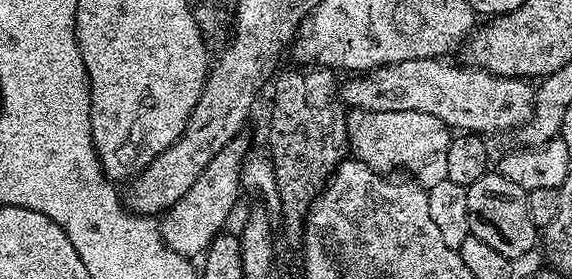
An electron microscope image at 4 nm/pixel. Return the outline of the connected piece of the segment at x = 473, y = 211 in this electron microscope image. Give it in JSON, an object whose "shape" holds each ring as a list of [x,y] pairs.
{"shape":[[[486,172],[466,187],[466,195],[470,233],[484,240],[484,244],[496,248],[496,252],[511,260],[519,260],[540,242],[540,227],[532,224],[532,215],[528,213],[528,191],[520,188],[520,184],[512,184],[512,180],[503,174]]]}

